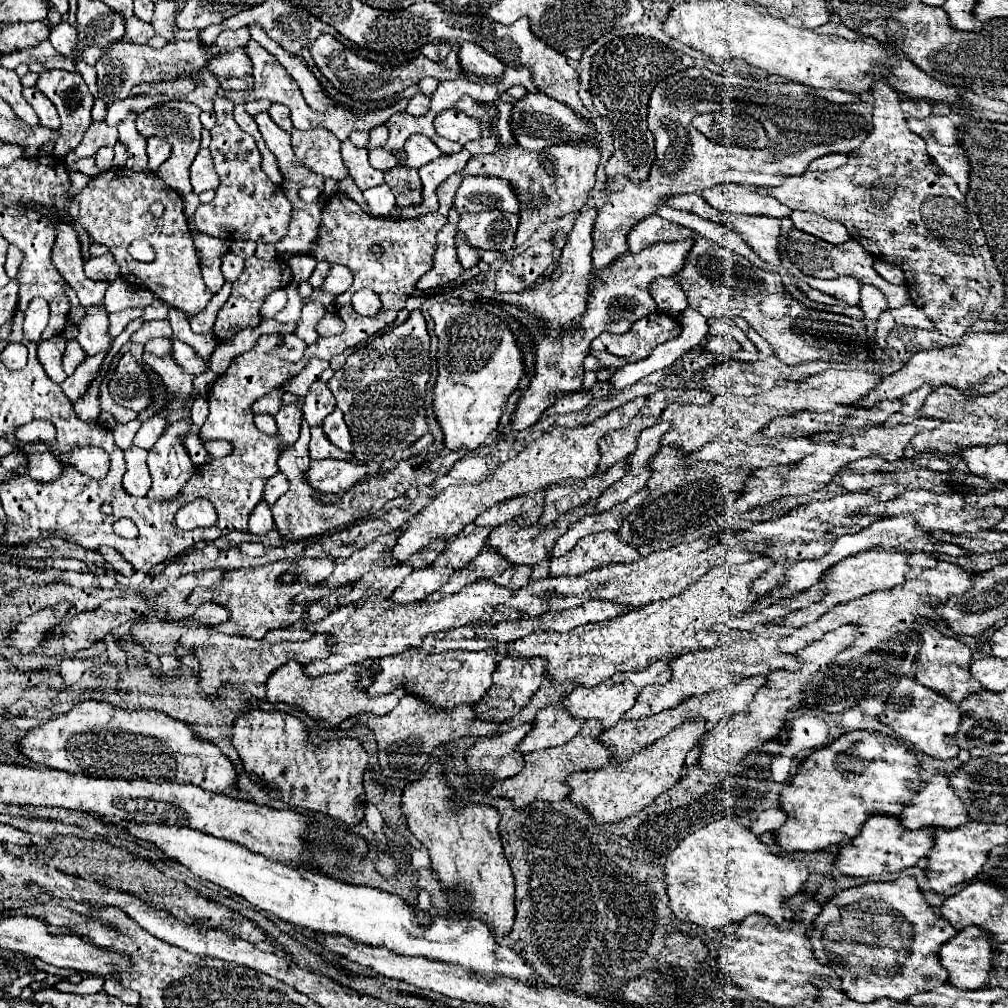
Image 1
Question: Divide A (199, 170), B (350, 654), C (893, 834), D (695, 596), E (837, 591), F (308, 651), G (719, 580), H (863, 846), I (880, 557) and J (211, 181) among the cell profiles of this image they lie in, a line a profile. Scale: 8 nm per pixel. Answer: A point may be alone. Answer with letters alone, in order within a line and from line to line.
A J
B
C H
D G
E I
F

